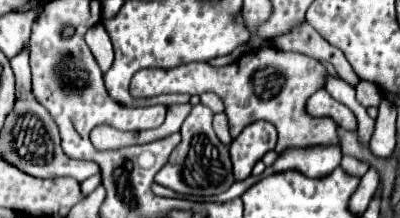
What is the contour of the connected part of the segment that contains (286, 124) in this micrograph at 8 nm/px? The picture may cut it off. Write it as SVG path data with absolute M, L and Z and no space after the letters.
M274 47L250 51L236 63L226 67L212 67L208 63L186 63L174 69L146 69L138 71L130 85L132 97L156 97L166 93L216 93L224 105L230 123L230 135L236 137L244 127L256 121L268 121L278 131L278 153L286 147L310 147L338 143L336 123L330 117L312 117L306 111L306 99L324 87L326 69L320 61L302 55L286 53Z

